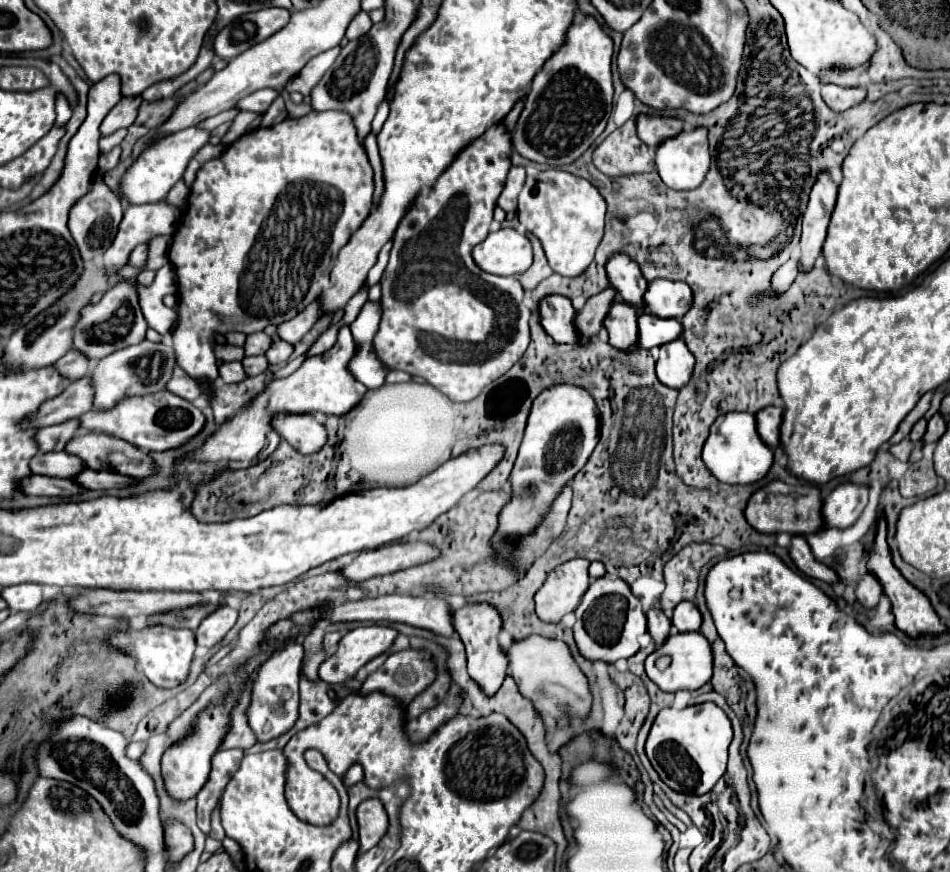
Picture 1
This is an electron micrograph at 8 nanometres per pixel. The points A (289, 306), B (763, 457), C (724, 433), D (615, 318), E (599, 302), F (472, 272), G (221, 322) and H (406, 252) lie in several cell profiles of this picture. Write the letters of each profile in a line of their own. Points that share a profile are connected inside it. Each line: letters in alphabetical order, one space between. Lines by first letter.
A G
B C
D
E
F H

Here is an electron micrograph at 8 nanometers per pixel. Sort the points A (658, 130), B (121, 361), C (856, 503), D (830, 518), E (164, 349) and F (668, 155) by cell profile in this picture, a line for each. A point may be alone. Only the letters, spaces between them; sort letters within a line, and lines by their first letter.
A
B E
C D
F

